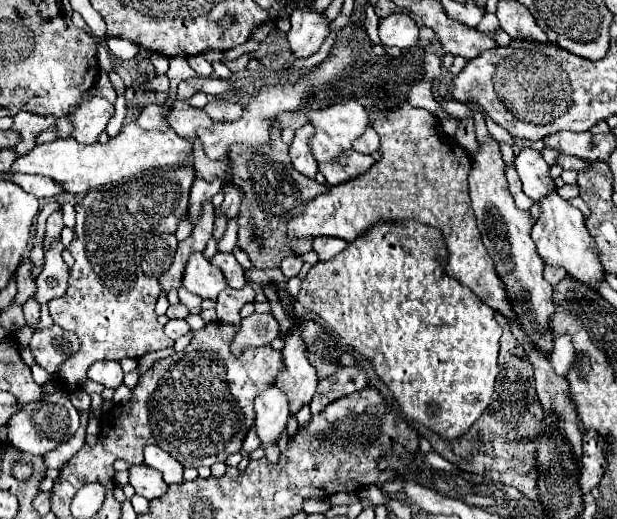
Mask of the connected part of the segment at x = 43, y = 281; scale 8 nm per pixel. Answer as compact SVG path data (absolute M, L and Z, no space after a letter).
M57 237L57 241L49 241L49 249L45 251L45 269L37 277L37 293L33 299L39 305L49 303L55 297L61 297L67 289L67 265L61 257L63 253L63 243Z

